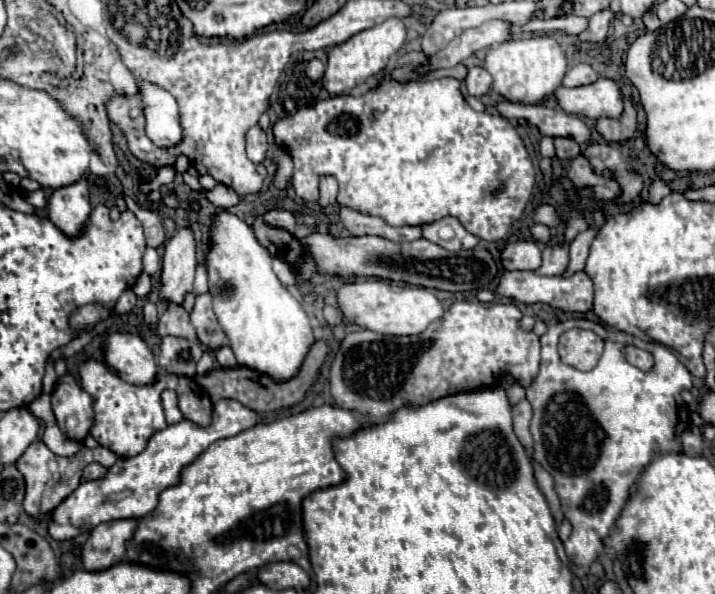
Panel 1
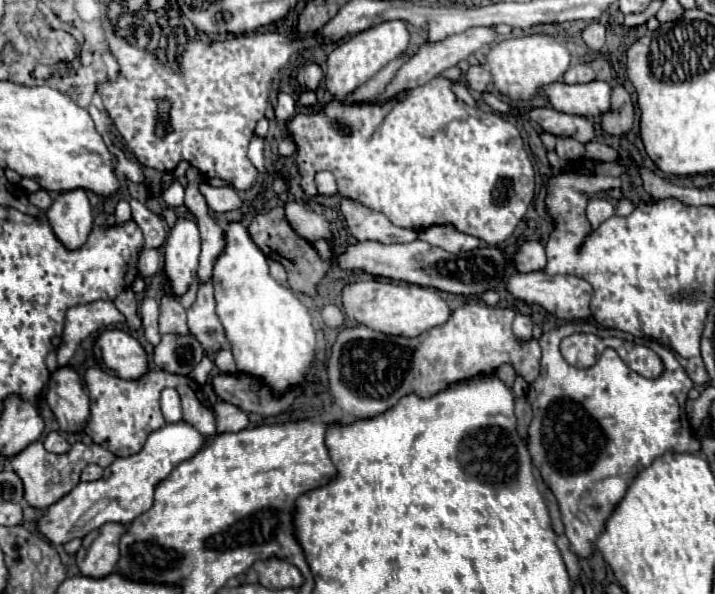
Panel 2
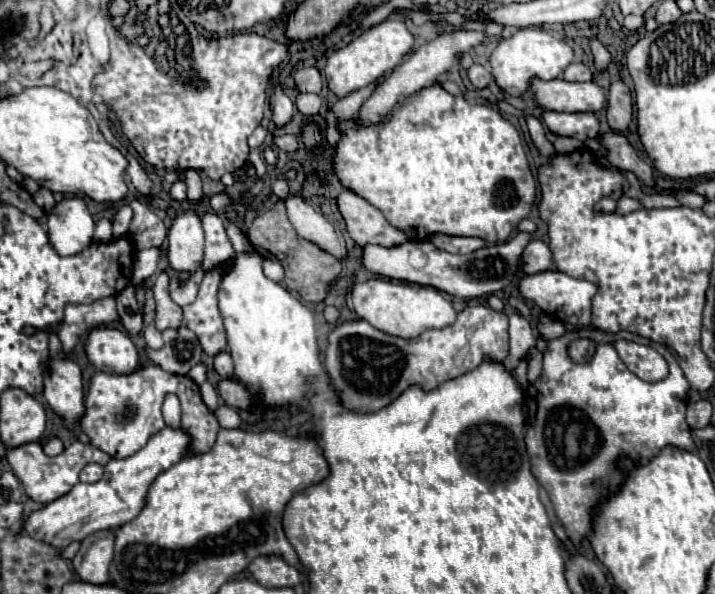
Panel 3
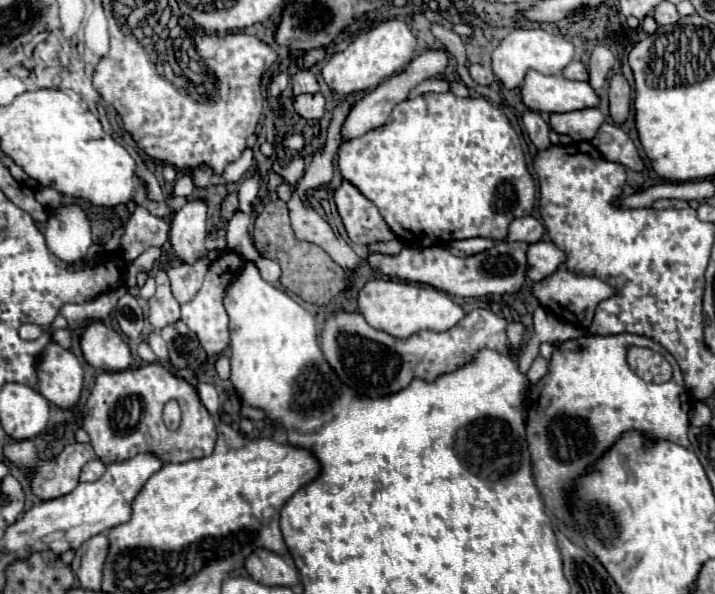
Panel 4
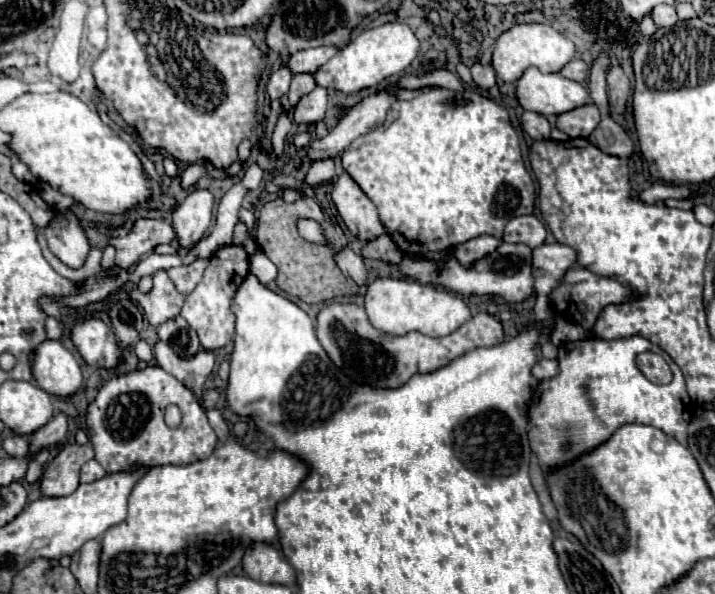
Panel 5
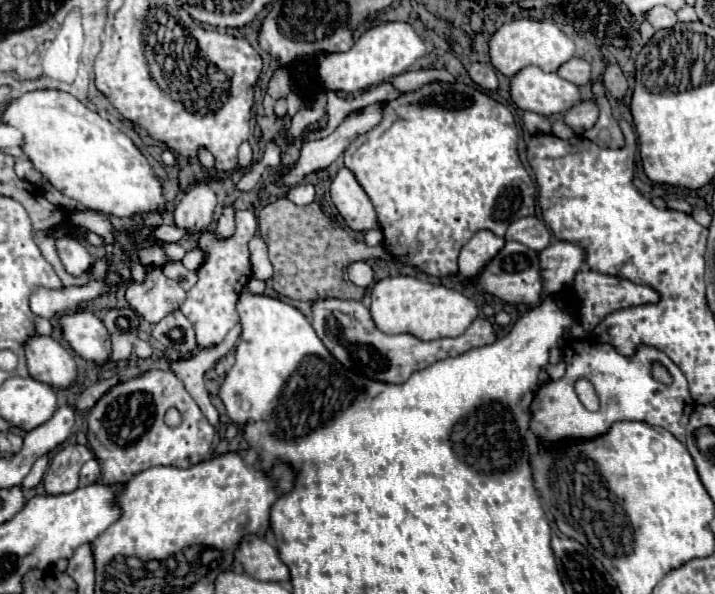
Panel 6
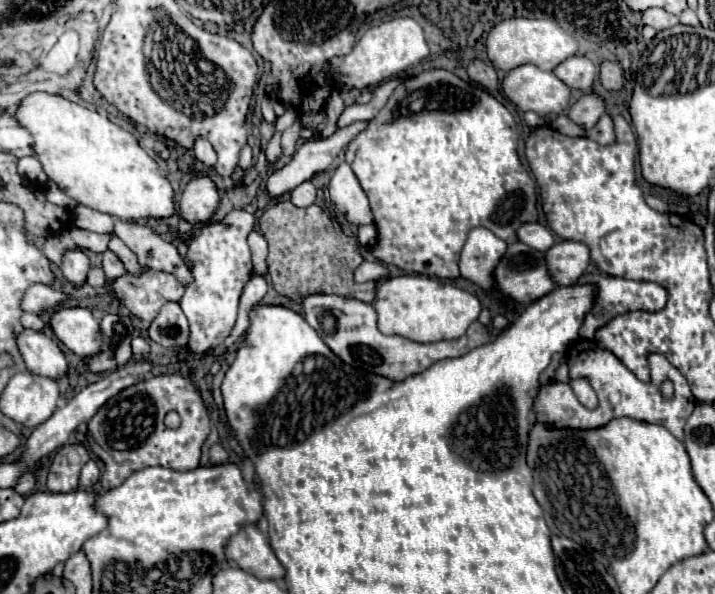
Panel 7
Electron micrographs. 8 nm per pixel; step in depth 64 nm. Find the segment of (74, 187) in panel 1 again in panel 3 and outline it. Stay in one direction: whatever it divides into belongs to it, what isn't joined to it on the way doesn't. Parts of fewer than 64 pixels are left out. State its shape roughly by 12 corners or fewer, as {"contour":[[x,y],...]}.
{"contour":[[60,200],[48,212],[48,234],[62,256],[94,236],[86,200]]}

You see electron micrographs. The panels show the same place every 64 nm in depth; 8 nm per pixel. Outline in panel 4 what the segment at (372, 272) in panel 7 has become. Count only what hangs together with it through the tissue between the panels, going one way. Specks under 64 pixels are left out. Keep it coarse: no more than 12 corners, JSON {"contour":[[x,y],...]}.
{"contour":[[288,202],[298,240],[320,246],[344,270],[356,252],[312,206]]}

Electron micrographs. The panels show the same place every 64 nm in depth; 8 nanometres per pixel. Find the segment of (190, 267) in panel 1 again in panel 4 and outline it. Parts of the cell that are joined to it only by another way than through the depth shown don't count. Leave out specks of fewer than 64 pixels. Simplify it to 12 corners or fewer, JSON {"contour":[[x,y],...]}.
{"contour":[[206,202],[174,214],[170,244],[176,260],[204,258]]}

